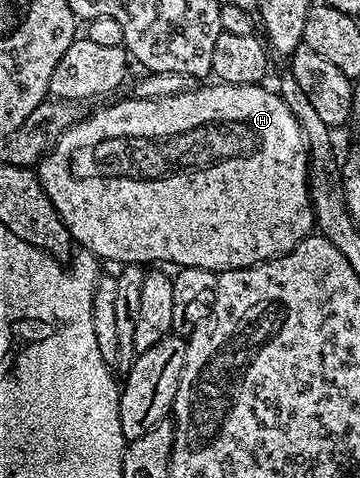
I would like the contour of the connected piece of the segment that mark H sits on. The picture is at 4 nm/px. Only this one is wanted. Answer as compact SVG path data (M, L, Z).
M211 82L211 87L199 85L194 91L182 91L172 97L140 99L129 97L98 111L95 115L79 118L56 140L53 148L42 156L36 167L38 180L48 193L56 213L64 221L71 240L99 260L111 259L117 265L166 265L175 263L175 268L199 267L221 273L251 267L281 255L287 255L301 239L315 230L314 210L310 204L308 168L310 152L306 149L306 135L296 121L292 109L284 102L277 90L266 88L262 83L232 85Z

